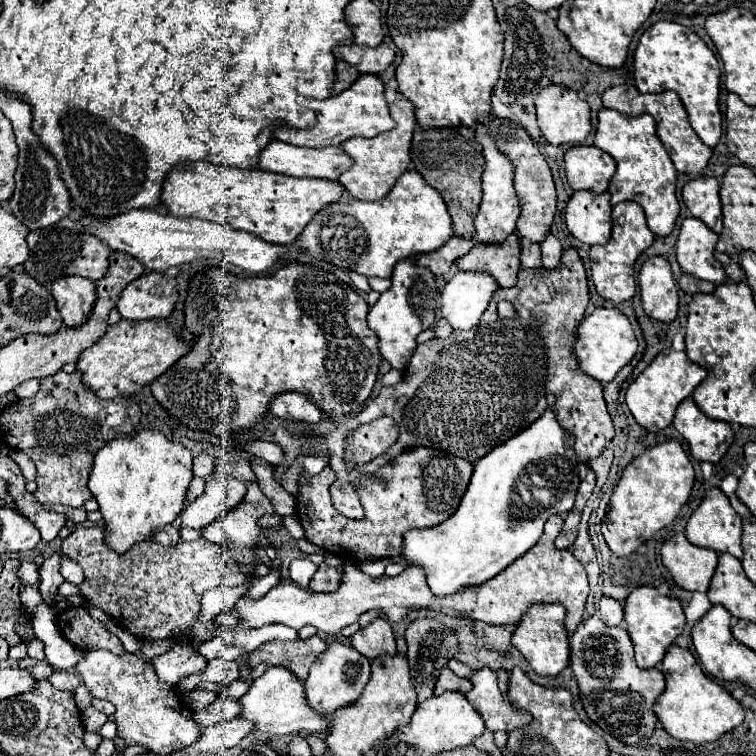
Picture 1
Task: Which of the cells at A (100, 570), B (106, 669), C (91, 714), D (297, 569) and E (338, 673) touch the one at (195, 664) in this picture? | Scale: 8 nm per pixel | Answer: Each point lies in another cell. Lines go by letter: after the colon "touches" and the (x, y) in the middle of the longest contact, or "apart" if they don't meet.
A: touches (194, 640)
B: touches (158, 677)
C: apart
D: apart
E: apart

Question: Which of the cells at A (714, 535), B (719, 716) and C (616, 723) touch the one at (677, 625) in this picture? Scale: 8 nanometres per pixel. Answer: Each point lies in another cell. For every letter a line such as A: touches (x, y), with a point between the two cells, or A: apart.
A: apart
B: touches (665, 654)
C: touches (633, 652)

